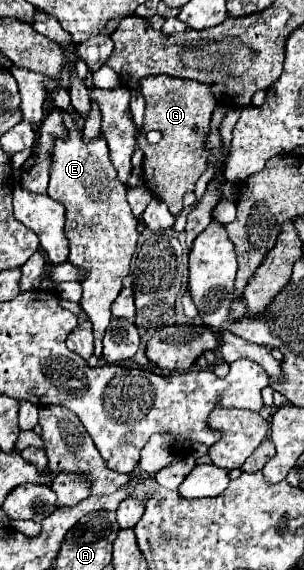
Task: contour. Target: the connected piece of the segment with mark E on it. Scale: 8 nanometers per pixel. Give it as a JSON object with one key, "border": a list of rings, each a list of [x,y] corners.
{"border":[[[65,112],[63,114],[65,126],[69,130],[67,140],[55,140],[53,148],[53,168],[51,168],[51,182],[49,182],[49,196],[57,202],[61,202],[67,210],[67,220],[65,220],[65,238],[69,240],[69,256],[67,260],[85,270],[85,280],[81,280],[83,296],[81,296],[81,308],[87,314],[87,318],[93,324],[93,336],[95,336],[95,356],[101,356],[101,340],[105,334],[105,328],[111,322],[111,302],[119,296],[123,288],[123,280],[129,274],[129,260],[135,252],[137,244],[137,218],[133,218],[129,210],[129,202],[125,198],[127,188],[119,182],[117,172],[109,160],[109,150],[105,138],[97,138],[89,144],[81,142],[81,132],[77,130],[77,122]]]}

